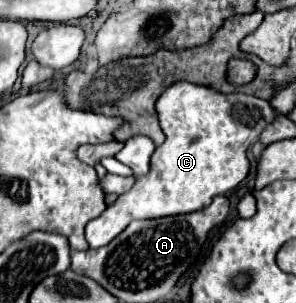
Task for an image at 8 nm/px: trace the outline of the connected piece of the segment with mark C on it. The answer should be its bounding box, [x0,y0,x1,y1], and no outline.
[86,82,278,248]

